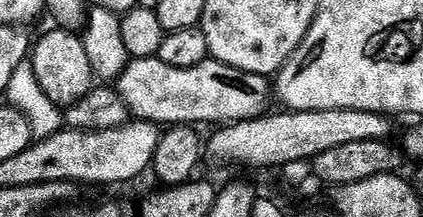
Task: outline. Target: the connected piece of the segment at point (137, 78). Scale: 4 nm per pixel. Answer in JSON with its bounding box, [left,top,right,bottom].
[115,56,271,126]

